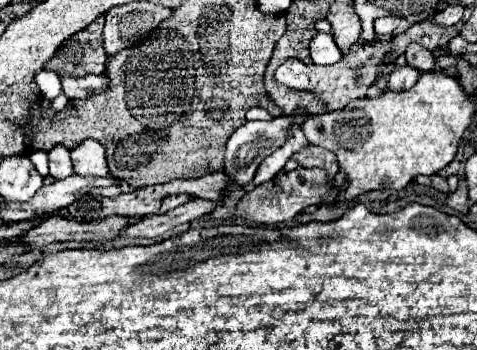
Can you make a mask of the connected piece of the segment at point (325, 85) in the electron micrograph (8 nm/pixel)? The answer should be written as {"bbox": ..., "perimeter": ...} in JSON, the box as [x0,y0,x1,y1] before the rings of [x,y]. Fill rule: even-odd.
{"bbox":[275,40,395,112],"perimeter":[[[375,40],[375,44],[355,44],[349,48],[347,54],[341,56],[339,64],[333,66],[317,66],[317,64],[303,64],[297,58],[289,58],[285,60],[277,70],[275,70],[275,78],[279,84],[285,84],[287,88],[293,90],[305,90],[305,92],[313,92],[321,102],[325,102],[327,112],[333,110],[341,110],[345,108],[347,102],[355,100],[355,98],[363,98],[367,96],[369,86],[375,84],[375,80],[383,74],[383,70],[387,68],[387,54],[395,48],[395,40]]]}

